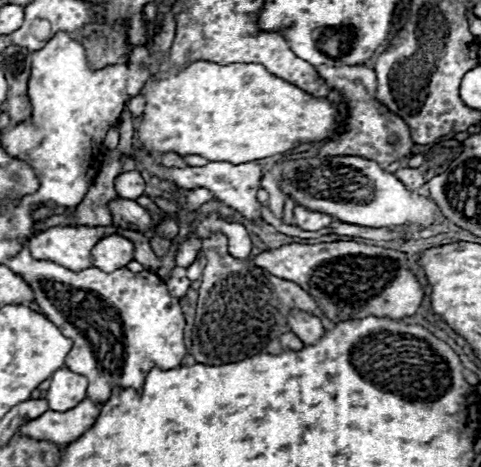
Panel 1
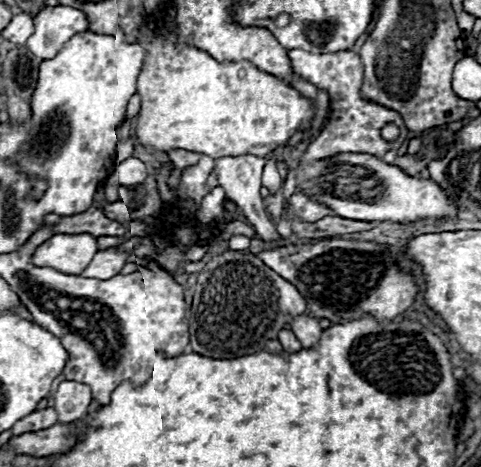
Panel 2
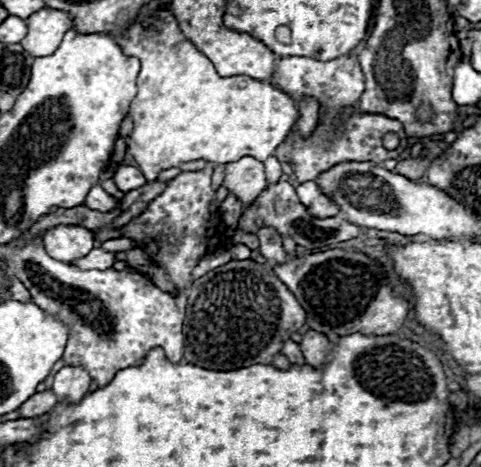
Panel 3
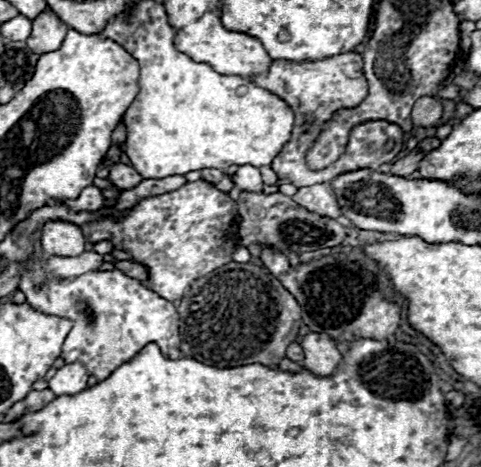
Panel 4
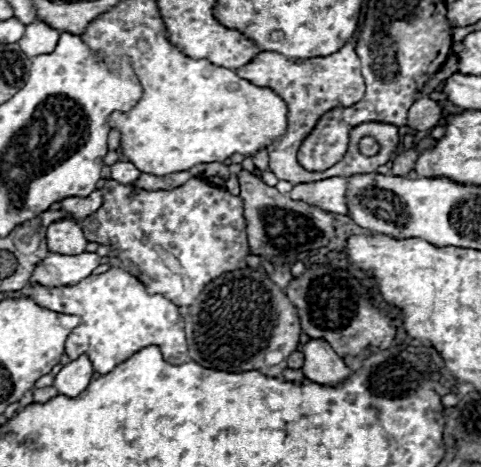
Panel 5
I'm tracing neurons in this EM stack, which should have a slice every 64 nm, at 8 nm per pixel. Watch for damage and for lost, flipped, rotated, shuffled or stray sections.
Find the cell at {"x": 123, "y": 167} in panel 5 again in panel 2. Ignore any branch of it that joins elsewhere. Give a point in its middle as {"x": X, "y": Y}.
{"x": 132, "y": 173}

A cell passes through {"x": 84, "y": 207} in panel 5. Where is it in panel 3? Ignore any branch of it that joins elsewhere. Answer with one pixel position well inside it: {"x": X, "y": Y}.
{"x": 98, "y": 199}

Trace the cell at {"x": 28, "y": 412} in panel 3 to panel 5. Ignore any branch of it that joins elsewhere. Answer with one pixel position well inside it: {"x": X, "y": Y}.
{"x": 44, "y": 395}

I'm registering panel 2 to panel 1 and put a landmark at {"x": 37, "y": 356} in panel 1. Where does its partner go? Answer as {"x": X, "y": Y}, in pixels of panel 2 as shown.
{"x": 39, "y": 369}

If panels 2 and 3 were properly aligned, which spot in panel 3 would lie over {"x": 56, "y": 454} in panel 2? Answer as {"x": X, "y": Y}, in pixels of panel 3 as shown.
{"x": 52, "y": 442}

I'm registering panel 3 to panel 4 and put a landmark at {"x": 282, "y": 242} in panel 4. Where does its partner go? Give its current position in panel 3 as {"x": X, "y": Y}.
{"x": 283, "y": 238}

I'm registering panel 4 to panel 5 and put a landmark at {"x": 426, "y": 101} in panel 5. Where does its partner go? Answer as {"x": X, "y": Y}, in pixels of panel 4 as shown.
{"x": 428, "y": 98}

